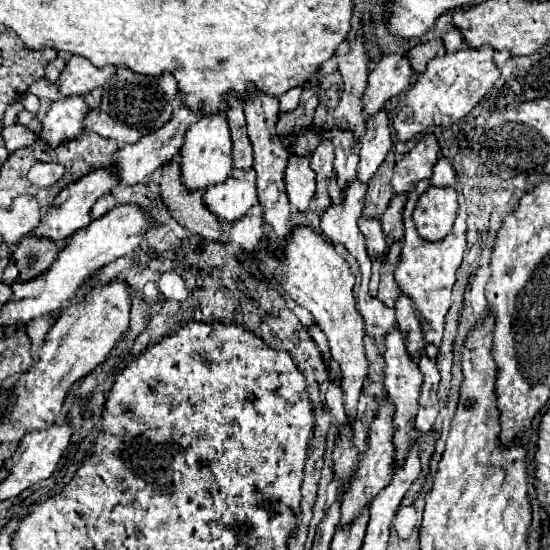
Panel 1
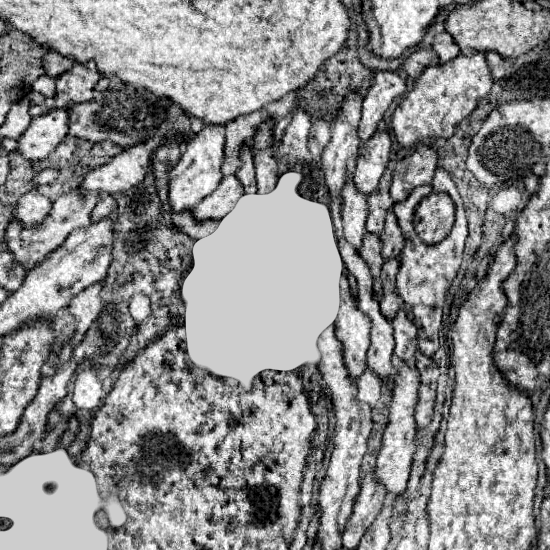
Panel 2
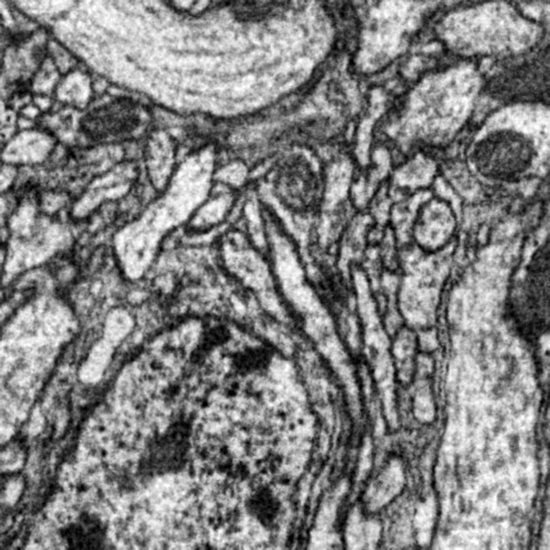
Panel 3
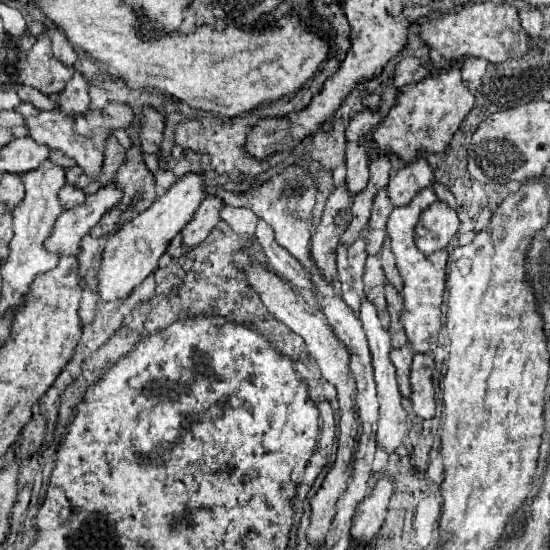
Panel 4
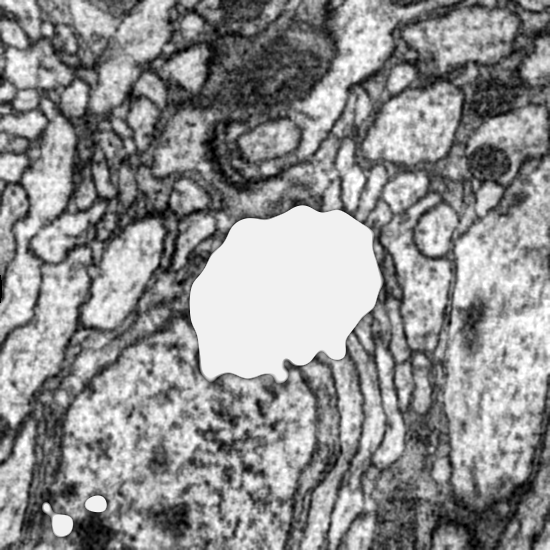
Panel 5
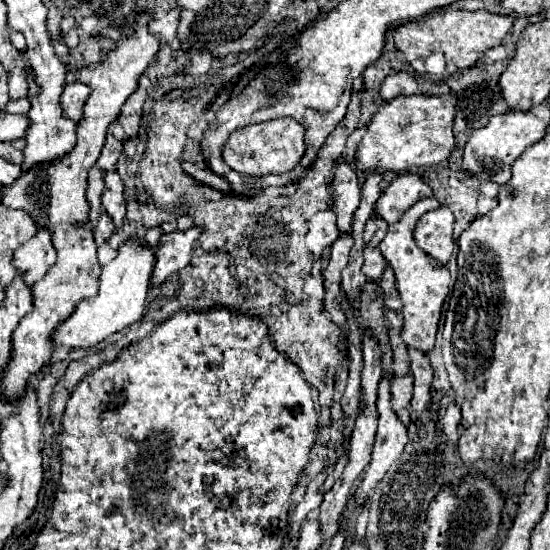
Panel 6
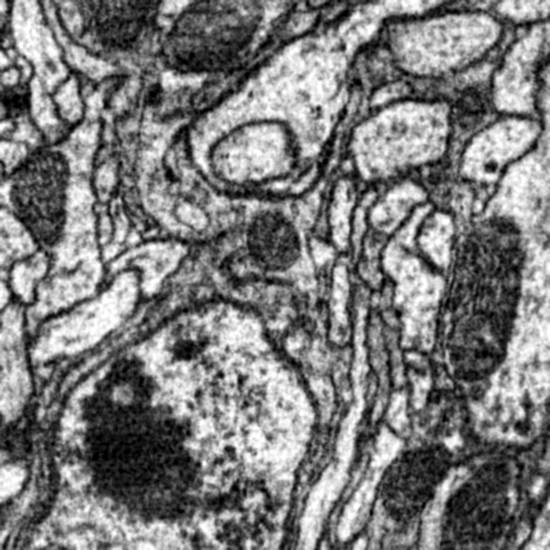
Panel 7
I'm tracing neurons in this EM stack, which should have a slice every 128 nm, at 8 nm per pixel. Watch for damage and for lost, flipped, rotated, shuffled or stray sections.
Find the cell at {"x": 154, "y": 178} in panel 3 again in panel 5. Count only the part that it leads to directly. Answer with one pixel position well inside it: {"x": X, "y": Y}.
{"x": 144, "y": 115}

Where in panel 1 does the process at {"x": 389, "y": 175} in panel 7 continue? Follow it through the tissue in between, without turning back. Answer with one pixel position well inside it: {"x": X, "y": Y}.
{"x": 455, "y": 84}

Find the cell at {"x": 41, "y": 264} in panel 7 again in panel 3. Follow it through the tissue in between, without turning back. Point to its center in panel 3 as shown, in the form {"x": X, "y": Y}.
{"x": 114, "y": 186}

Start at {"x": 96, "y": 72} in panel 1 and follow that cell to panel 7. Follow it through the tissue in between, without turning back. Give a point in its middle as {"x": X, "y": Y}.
{"x": 69, "y": 100}

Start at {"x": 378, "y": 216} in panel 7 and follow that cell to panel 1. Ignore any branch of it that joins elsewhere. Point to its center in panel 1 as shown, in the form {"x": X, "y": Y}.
{"x": 417, "y": 164}

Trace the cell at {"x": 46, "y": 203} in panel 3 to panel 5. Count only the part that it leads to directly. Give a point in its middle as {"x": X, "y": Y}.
{"x": 84, "y": 196}

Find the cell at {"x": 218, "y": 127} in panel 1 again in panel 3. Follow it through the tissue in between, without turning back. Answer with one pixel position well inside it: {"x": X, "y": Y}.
{"x": 135, "y": 245}

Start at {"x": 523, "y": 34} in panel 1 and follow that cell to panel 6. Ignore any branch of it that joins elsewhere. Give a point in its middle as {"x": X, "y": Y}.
{"x": 463, "y": 37}

